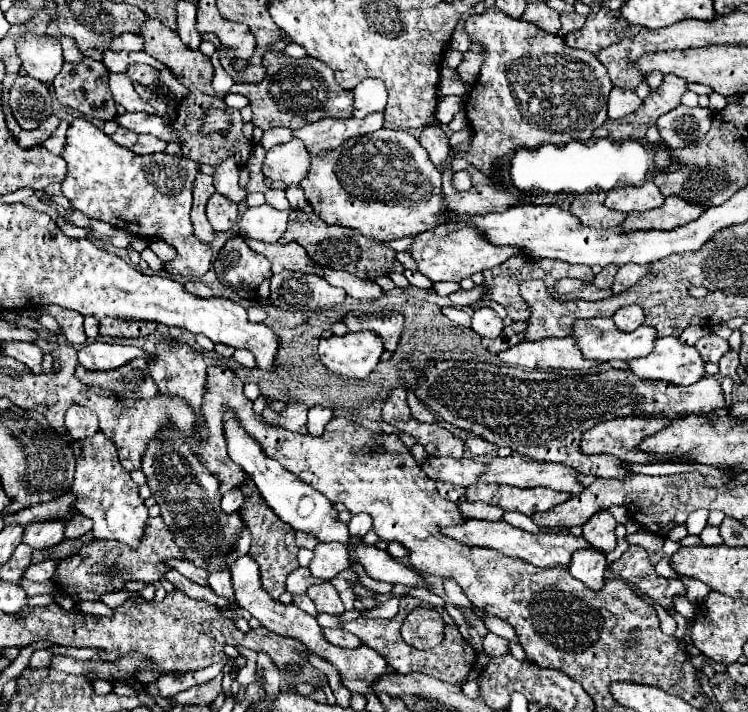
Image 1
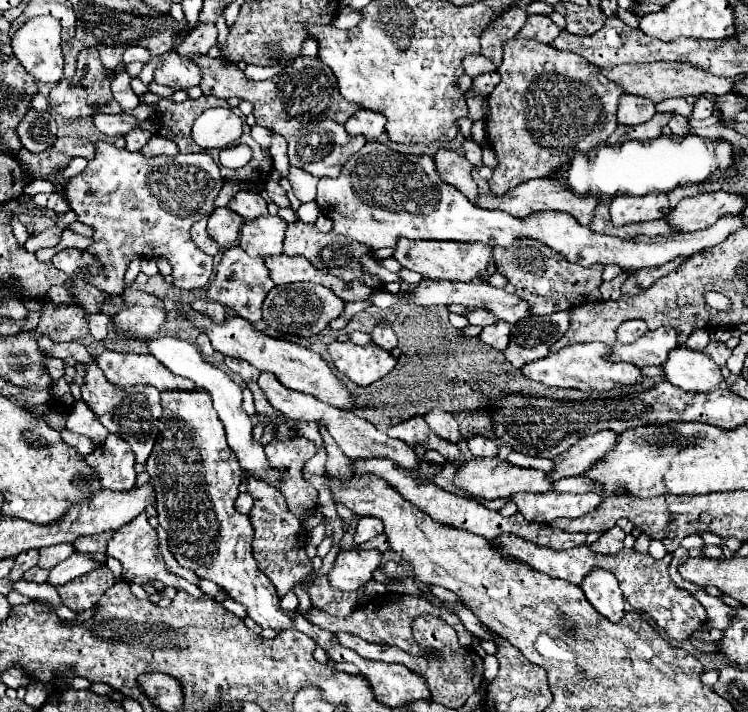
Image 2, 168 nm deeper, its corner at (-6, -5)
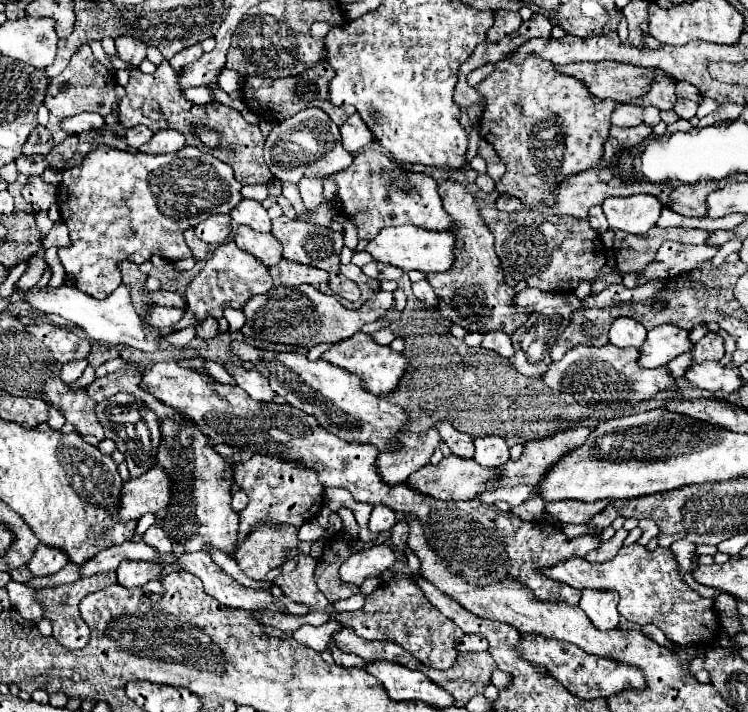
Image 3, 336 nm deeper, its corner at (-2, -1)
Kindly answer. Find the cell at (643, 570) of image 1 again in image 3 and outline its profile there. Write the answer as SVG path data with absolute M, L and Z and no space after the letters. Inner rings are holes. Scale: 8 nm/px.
M639 543L621 547L617 559L607 563L589 563L581 557L567 559L555 567L543 569L549 579L567 583L575 589L599 589L599 591L617 591L619 593L619 613L635 623L647 625L653 623L659 627L665 637L681 647L713 647L717 643L721 623L715 611L715 599L705 599L693 591L683 577L679 575L679 563L671 549L657 547L649 551Z

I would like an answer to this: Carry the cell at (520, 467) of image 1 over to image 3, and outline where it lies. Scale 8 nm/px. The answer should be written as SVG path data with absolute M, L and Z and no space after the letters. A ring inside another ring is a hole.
M447 455L437 465L427 463L425 467L421 467L413 475L409 475L405 483L409 483L409 487L413 487L415 491L421 491L423 495L429 495L433 499L443 499L443 501L477 499L479 493L493 491L497 487L497 479L493 479L493 477L497 477L495 471L497 469L481 467L473 459L463 459L463 457L457 457L457 455Z

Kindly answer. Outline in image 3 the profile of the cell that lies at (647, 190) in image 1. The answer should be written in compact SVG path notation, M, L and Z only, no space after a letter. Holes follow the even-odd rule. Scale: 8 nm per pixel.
M629 195L629 197L609 197L603 203L609 227L621 229L625 233L643 235L649 231L661 213L661 203L653 195Z

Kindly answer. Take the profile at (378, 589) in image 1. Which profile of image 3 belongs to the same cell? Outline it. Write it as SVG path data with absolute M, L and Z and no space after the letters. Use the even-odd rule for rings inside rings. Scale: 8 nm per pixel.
M257 527L239 547L235 561L241 571L253 581L263 581L271 569L277 569L285 557L285 551L299 545L297 527Z

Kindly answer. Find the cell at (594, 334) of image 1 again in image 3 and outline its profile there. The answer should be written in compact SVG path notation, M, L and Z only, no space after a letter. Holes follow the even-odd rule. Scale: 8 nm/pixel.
M659 325L649 331L643 347L639 349L641 367L663 367L671 359L683 353L693 351L693 343L689 341L689 331L675 325Z

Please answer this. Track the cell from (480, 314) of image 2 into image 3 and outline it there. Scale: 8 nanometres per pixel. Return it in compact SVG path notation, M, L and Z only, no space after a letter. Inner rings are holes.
M451 181L439 185L439 195L443 199L445 211L449 211L453 219L453 227L449 231L457 235L457 247L453 249L455 251L453 267L447 273L435 273L437 277L427 277L429 285L439 297L437 303L439 313L447 321L465 327L469 333L503 331L507 335L513 335L521 325L525 325L531 311L511 309L511 301L517 295L517 291L505 283L503 269L494 249L494 236L483 223L483 219L479 217L475 199L467 193L465 187Z

